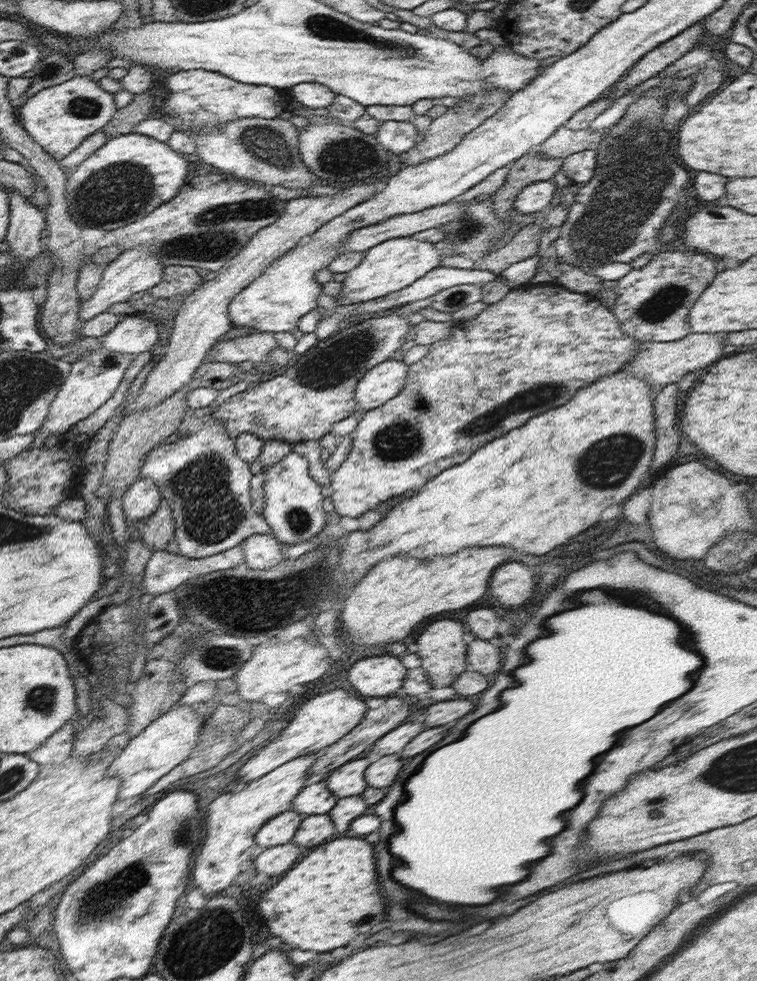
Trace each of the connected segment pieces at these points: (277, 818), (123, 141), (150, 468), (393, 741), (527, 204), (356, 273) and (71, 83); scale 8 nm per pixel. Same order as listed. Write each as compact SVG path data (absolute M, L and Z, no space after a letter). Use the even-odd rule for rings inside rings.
M294 809L274 815L266 821L264 826L255 834L255 841L260 849L286 844L295 837L296 831L302 822L303 815Z
M118 134L110 137L94 154L91 154L80 166L69 172L66 187L66 202L70 218L81 228L105 228L113 231L148 216L161 204L172 200L188 174L189 163L183 153L172 150L167 142L157 141L156 138L138 134Z
M213 415L204 418L202 429L188 437L170 444L160 444L153 448L141 469L141 478L150 478L156 483L162 499L170 503L174 518L174 539L180 554L188 558L206 558L234 548L253 534L273 534L262 514L253 509L251 498L252 472L246 462L238 457L235 441L225 429L225 422Z
M410 722L410 724L401 724L384 734L384 738L380 738L374 743L374 748L370 748L370 752L364 756L368 766L374 764L379 758L394 753L400 753L400 750L413 740L426 728L425 723Z
M550 180L536 181L524 188L516 195L515 207L522 214L532 214L546 210L550 200L557 192L556 183Z
M411 236L392 238L381 242L365 251L365 258L346 273L342 281L340 305L351 305L386 296L391 292L398 292L406 288L410 283L416 282L422 275L439 267L442 251L434 247L434 242L424 242Z
M74 75L70 80L51 86L31 96L17 111L19 123L30 136L60 162L78 148L91 134L106 127L118 108L114 95L106 92L89 76Z

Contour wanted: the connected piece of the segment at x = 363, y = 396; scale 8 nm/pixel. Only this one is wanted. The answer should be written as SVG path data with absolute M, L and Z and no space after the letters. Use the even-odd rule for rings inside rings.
M388 358L373 366L356 383L355 399L361 410L369 411L392 400L405 385L409 365L399 358Z

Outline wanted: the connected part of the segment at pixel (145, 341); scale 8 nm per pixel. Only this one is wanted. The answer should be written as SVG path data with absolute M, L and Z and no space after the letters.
M137 313L126 315L101 341L101 346L108 350L136 356L157 346L158 328L154 321Z

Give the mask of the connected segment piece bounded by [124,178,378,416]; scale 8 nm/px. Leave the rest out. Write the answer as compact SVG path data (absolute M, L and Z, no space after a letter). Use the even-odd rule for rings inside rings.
M377 178L357 185L342 186L344 191L334 196L306 196L290 199L276 222L266 228L261 228L234 258L230 258L224 266L220 267L213 280L203 281L192 294L185 296L182 306L177 310L164 356L149 372L135 400L126 406L124 416L130 416L133 412L145 408L150 410L159 402L170 398L175 392L190 384L193 380L192 376L203 363L213 345L234 327L229 317L229 304L232 299L251 282L262 276L270 263L310 238L315 230L361 203L365 196L374 195L378 191L376 181Z

